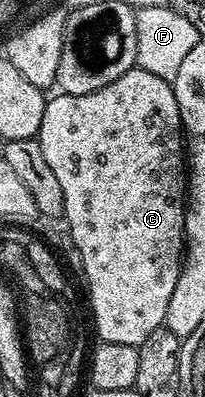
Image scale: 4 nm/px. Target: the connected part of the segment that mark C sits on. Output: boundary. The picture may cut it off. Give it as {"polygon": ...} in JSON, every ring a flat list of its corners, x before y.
{"polygon":[[133,68,118,80,106,84,106,88,98,88,98,92,85,94,66,94,56,92,44,104,42,124,38,141,42,153,46,156,46,164,50,164,64,197,63,221,68,221,68,234,72,237,72,246,80,257,80,266,84,269,84,278,88,281,88,298,92,301,92,318,96,321,96,338,110,344,130,344,140,347,150,336,150,332,164,326,166,308,170,308,170,296,174,296,174,284,178,284,178,276,182,269,182,259,186,249,184,241,184,212,186,209,186,142,182,137,178,100,172,91,171,81,162,79,152,72]]}

